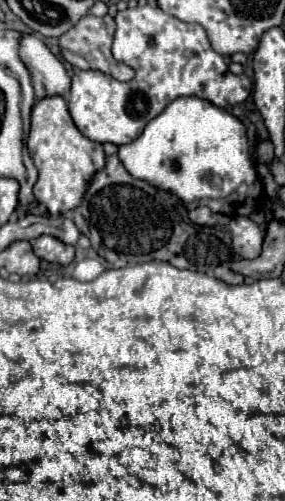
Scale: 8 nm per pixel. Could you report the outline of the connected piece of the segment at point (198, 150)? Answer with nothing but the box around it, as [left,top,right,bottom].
[119,98,265,216]

